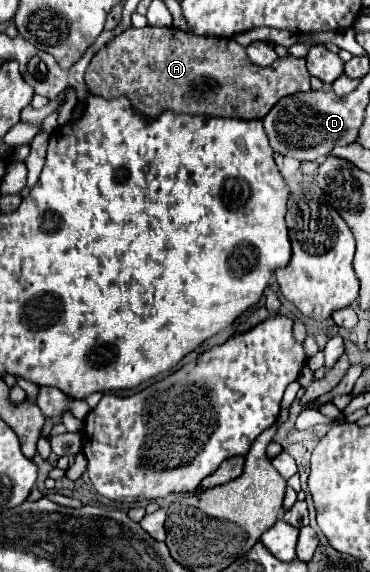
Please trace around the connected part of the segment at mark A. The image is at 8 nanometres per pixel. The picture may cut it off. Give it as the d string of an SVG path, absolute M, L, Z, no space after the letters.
M145 26L145 28L127 28L123 34L119 34L113 42L109 42L107 46L103 46L97 56L93 56L93 60L89 62L89 68L85 72L85 84L89 88L91 94L97 94L97 96L103 96L103 98L119 98L119 96L127 96L133 104L135 110L143 112L145 116L153 118L157 114L161 114L163 110L173 110L173 112L183 112L183 114L203 114L203 116L237 116L237 118L243 118L243 120L261 120L281 98L285 96L291 96L291 94L297 94L297 92L305 92L305 90L311 90L309 88L309 72L305 68L305 58L295 58L295 56L285 56L285 58L279 58L275 64L267 66L267 68L261 68L261 66L255 66L247 54L245 54L245 48L239 46L237 42L233 40L213 40L213 36L193 36L193 34L187 34L179 28L155 28L155 26Z

